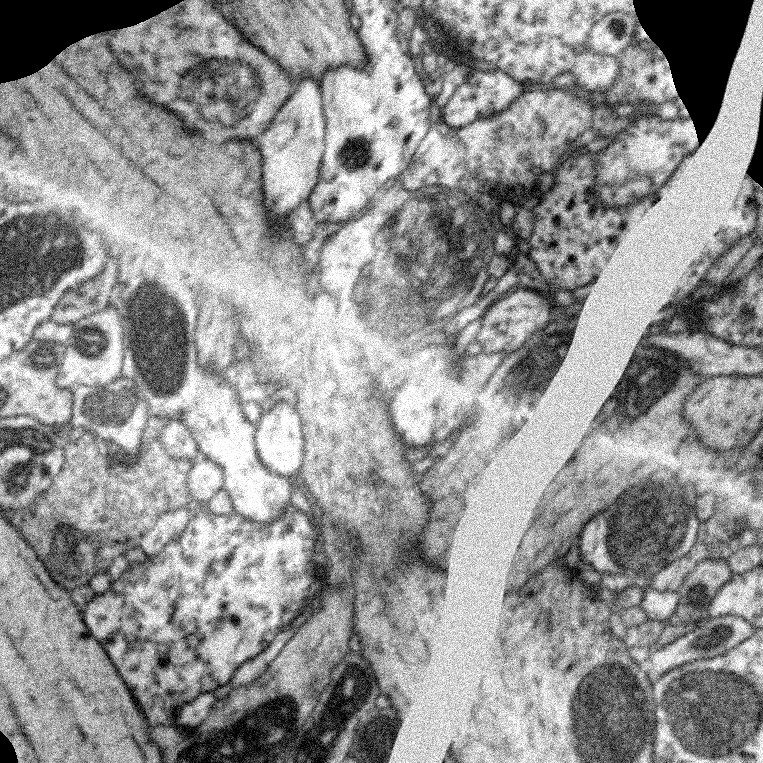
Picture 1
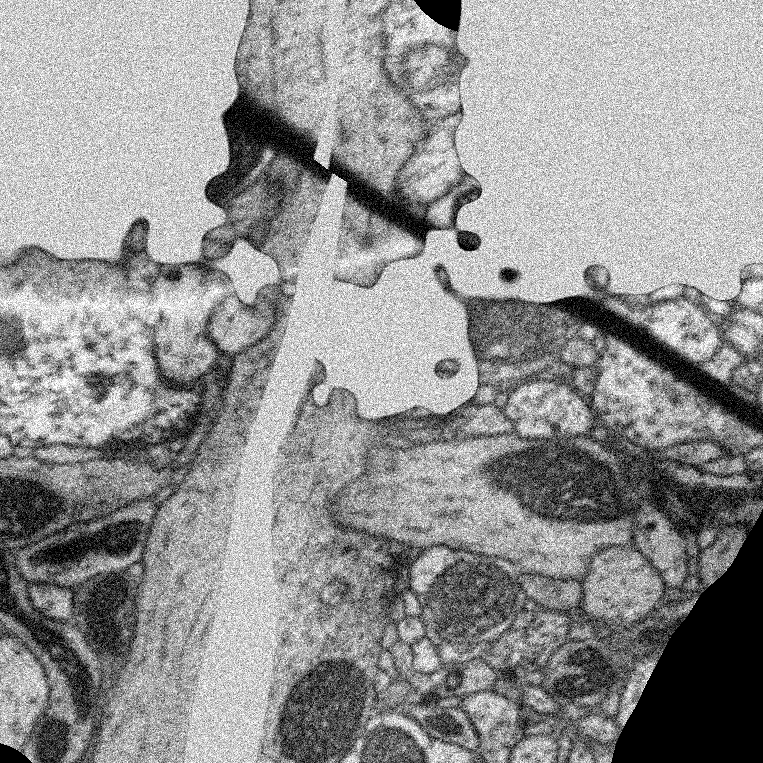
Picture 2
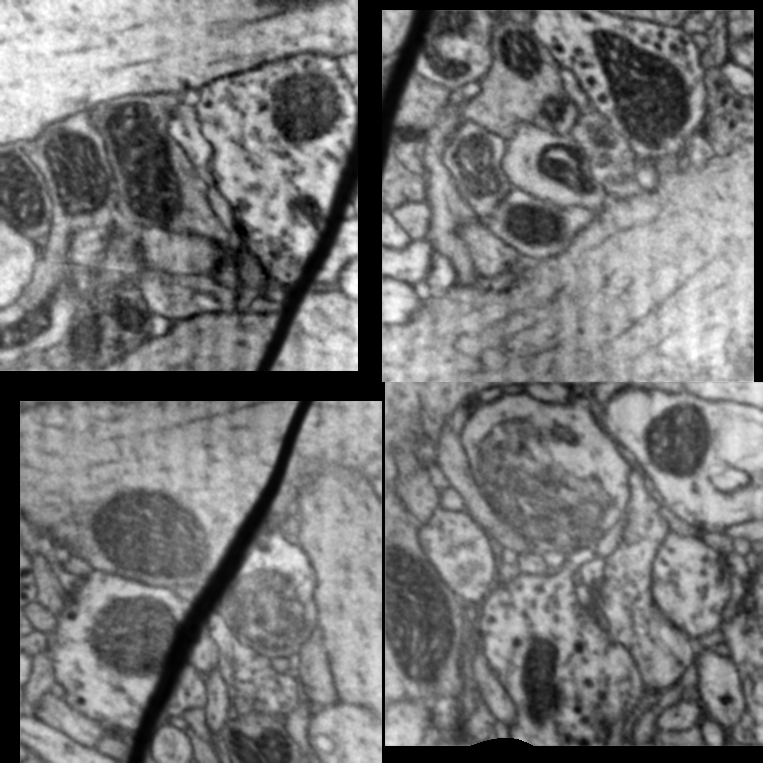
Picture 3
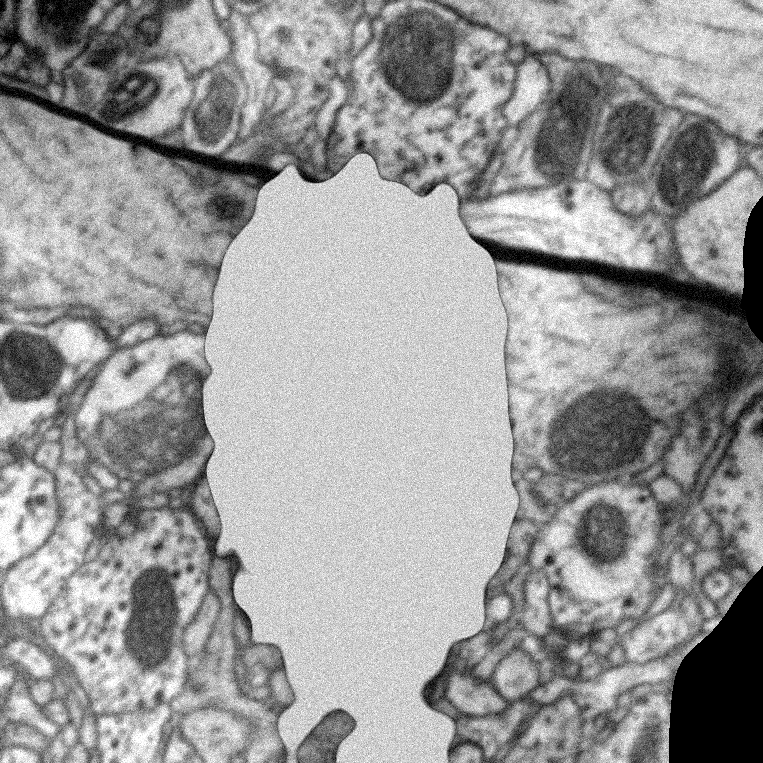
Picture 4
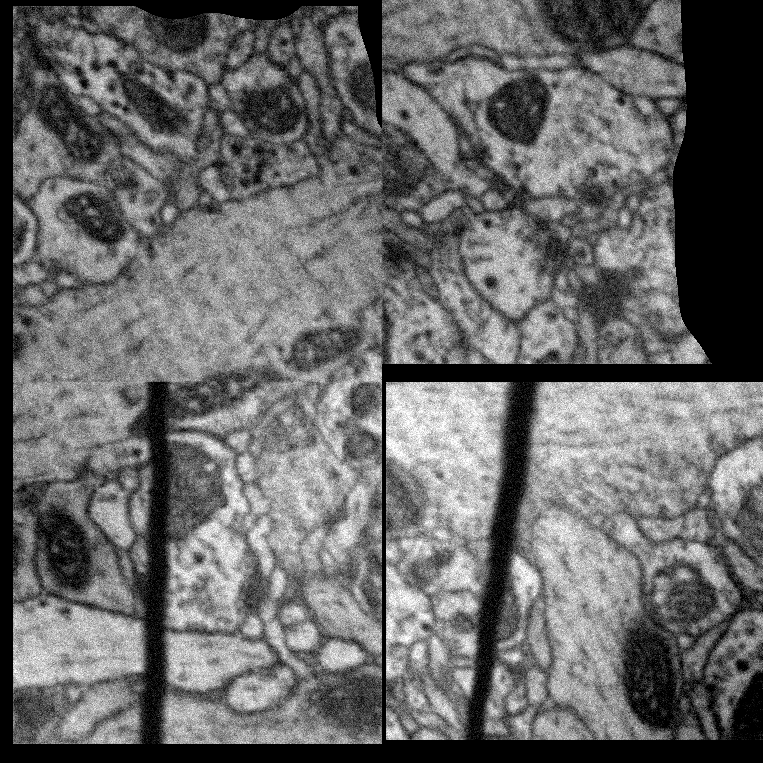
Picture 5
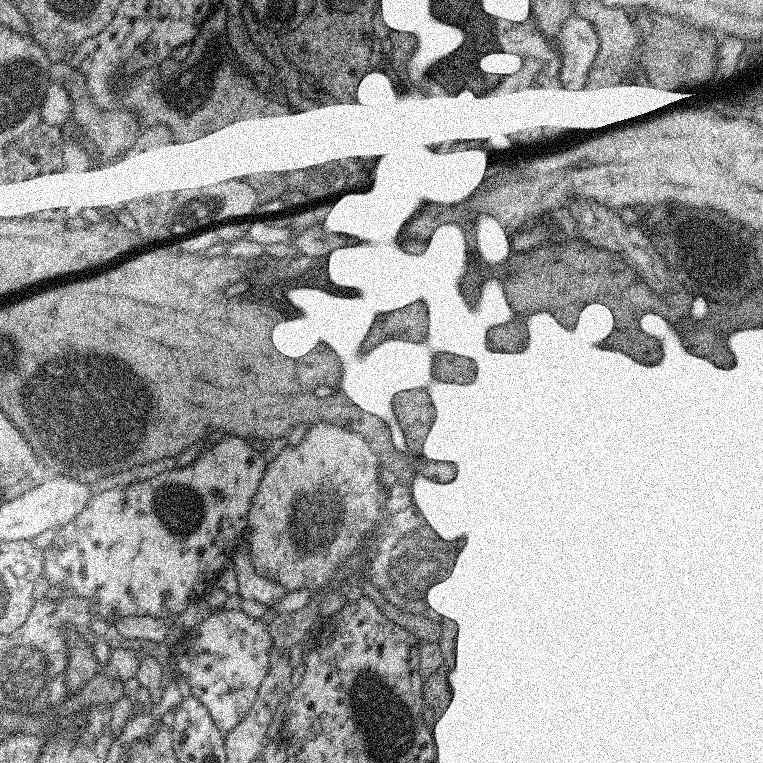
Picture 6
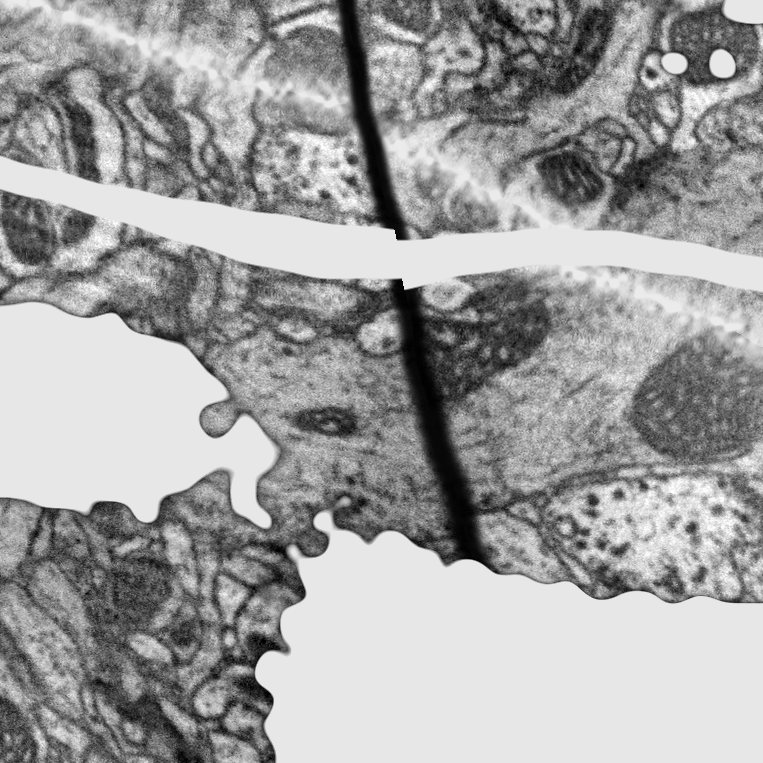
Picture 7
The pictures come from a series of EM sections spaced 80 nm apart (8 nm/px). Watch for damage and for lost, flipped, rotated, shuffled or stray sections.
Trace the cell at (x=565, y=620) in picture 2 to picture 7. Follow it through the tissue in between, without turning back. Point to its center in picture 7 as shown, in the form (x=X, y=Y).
(x=242, y=721)

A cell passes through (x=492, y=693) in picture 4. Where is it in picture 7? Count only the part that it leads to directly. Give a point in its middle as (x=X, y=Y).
(x=237, y=755)

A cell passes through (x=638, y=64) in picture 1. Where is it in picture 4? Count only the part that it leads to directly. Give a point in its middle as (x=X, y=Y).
(x=20, y=708)

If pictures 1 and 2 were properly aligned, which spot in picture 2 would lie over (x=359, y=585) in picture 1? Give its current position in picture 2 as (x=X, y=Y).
(x=208, y=467)

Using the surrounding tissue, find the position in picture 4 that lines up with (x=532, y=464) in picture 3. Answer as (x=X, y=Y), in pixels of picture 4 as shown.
(x=166, y=398)

